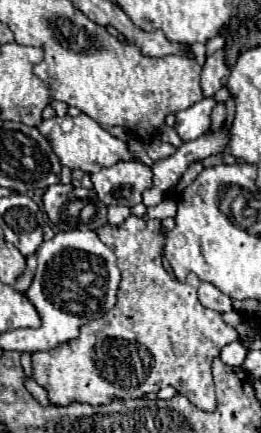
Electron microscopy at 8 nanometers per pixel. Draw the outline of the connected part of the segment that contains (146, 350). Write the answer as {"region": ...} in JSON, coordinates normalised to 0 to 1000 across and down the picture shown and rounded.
{"region":[[[502,494],[456,522],[402,517],[387,531],[372,531],[372,545],[448,591],[471,637],[448,674],[448,702],[379,739],[318,753],[303,781],[241,790],[234,799],[180,813],[134,813],[126,878],[165,891],[188,905],[188,924],[226,938],[264,938],[280,928],[418,933],[441,919],[548,919],[571,905],[609,905],[625,891],[663,891],[686,910],[724,915],[755,942],[801,952],[824,947],[808,836],[824,822],[839,822],[839,808],[862,794],[916,781],[900,758],[854,744],[847,721],[770,707],[755,684],[770,647],[743,630],[728,630],[728,642],[709,651],[686,651],[632,628],[609,582],[632,564],[617,550],[617,508],[525,503]]]}

